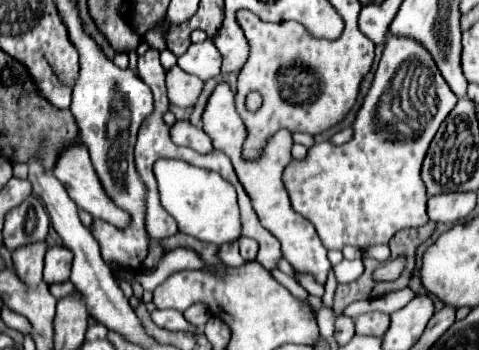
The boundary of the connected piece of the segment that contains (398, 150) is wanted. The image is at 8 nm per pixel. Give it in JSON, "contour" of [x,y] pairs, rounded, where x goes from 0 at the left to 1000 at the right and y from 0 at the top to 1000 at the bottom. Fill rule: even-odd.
{"contour":[[[810,103],[777,246],[735,349],[735,400],[718,417],[647,417],[639,451],[614,451],[593,486],[593,531],[605,554],[610,594],[656,640],[681,714],[714,714],[718,703],[764,714],[785,697],[810,697],[835,651],[885,646],[894,634],[894,554],[877,509],[877,474],[906,383],[952,291],[952,269],[935,257],[898,154],[873,120]]]}

